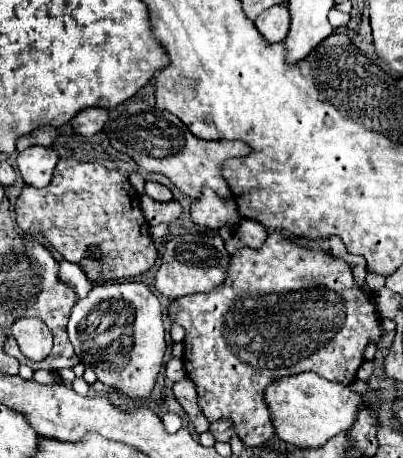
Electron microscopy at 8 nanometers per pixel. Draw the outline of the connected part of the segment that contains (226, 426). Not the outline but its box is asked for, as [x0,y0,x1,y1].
[210,420,234,442]

